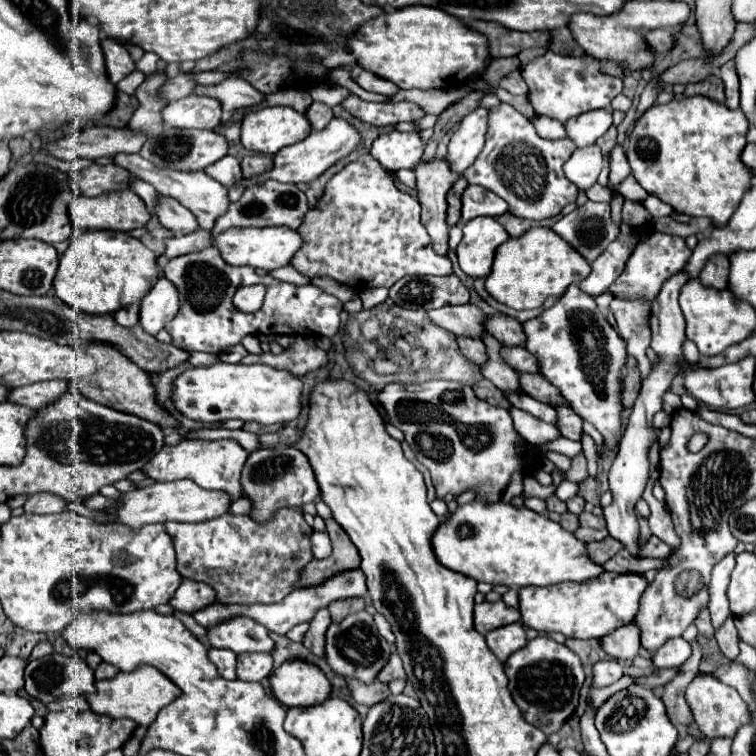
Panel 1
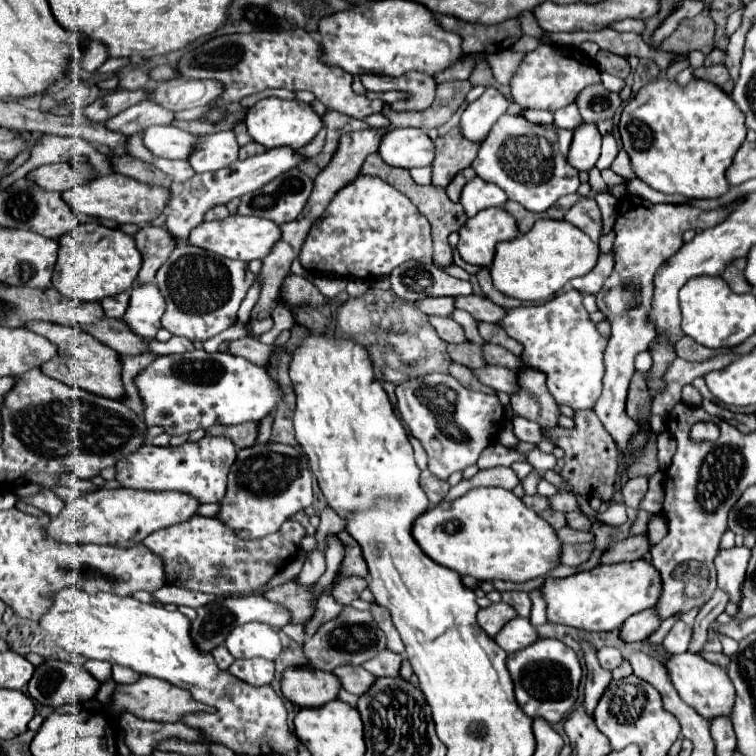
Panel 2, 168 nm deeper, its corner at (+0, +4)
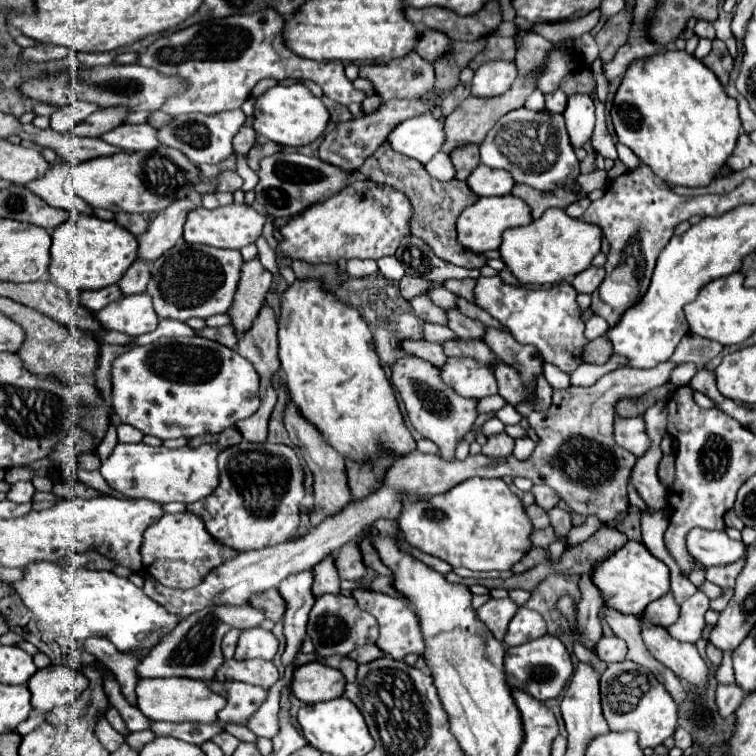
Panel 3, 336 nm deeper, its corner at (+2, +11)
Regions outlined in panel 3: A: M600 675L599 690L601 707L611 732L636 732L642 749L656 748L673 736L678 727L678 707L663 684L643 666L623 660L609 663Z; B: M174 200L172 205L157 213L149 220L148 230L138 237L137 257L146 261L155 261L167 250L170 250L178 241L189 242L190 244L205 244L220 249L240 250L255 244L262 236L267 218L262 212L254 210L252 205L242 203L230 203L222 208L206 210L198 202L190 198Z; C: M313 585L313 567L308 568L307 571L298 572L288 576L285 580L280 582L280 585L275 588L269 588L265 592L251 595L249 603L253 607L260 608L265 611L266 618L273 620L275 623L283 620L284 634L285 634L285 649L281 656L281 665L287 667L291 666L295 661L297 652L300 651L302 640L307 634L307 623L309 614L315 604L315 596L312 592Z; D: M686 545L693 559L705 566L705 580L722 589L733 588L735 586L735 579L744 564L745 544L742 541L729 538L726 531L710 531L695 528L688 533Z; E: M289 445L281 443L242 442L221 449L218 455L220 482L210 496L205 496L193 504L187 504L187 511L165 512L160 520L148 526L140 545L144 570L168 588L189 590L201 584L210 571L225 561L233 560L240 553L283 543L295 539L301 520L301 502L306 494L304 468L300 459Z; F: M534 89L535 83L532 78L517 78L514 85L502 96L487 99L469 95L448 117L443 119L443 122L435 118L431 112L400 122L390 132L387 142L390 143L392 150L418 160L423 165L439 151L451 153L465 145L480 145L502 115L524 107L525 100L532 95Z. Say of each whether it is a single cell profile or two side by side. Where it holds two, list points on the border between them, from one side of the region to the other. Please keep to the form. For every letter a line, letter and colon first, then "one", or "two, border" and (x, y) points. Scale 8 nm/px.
A: one
B: two, border (199, 205), (187, 214), (182, 228), (182, 239)
C: two, border (277, 586), (285, 603), (283, 619)
D: two, border (742, 559), (737, 559), (726, 565), (705, 567)
E: two, border (187, 511), (195, 513), (203, 521), (205, 529), (219, 542), (240, 552)
F: two, border (442, 122), (444, 140), (440, 147), (441, 150)

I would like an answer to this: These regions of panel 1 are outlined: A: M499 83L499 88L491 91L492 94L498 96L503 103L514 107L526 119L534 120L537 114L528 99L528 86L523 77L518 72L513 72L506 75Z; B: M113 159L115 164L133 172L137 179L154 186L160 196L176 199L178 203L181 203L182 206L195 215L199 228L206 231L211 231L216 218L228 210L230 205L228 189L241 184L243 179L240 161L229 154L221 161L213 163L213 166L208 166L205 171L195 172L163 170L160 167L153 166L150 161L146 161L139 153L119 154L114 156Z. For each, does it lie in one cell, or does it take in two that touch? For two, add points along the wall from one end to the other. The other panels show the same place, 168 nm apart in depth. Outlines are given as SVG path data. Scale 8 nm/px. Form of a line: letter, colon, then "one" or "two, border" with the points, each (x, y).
A: two, border (499, 88), (504, 88), (517, 95), (526, 96)
B: two, border (204, 172), (216, 180), (228, 188)

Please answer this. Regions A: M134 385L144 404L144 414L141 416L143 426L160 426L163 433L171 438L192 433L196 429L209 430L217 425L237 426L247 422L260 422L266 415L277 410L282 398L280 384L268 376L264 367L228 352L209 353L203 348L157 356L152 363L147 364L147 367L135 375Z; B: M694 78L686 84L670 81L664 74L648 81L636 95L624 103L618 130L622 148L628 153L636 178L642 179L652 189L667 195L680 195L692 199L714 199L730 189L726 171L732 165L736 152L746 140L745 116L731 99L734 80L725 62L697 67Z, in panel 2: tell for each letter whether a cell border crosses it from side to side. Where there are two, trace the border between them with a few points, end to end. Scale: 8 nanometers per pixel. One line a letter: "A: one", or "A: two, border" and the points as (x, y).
A: one
B: two, border (694, 78), (709, 80), (730, 94)

